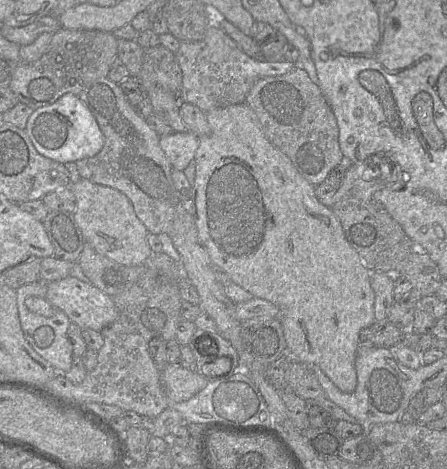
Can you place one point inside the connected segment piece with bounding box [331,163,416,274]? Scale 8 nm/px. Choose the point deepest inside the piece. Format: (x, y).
(380, 241)

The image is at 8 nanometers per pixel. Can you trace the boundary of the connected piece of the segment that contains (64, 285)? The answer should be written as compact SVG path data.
M71 275L60 280L48 282L46 298L29 296L25 300L25 305L31 312L46 317L53 316L56 309L60 309L72 323L77 324L81 329L95 331L101 331L108 327L120 314L112 296L102 292L92 283L85 283Z

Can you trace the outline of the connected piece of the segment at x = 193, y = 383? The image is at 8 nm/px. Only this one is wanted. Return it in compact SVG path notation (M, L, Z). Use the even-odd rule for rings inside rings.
M166 364L161 368L163 389L170 403L189 400L205 388L208 379L177 364Z

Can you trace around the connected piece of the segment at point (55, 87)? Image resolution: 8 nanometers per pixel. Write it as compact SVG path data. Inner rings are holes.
M61 28L52 34L47 49L38 60L16 65L9 86L20 102L32 108L48 106L66 93L79 95L92 81L107 77L116 59L118 38L112 32Z

